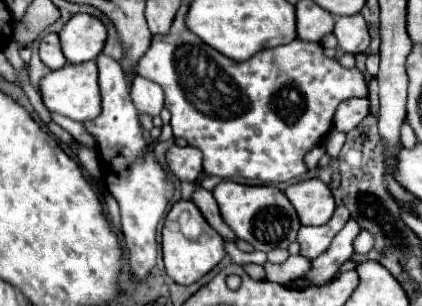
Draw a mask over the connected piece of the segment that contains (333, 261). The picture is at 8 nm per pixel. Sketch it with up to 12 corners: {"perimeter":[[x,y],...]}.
{"perimeter":[[355,220],[333,238],[331,246],[311,260],[303,276],[309,286],[335,278],[353,256],[361,232]]}

